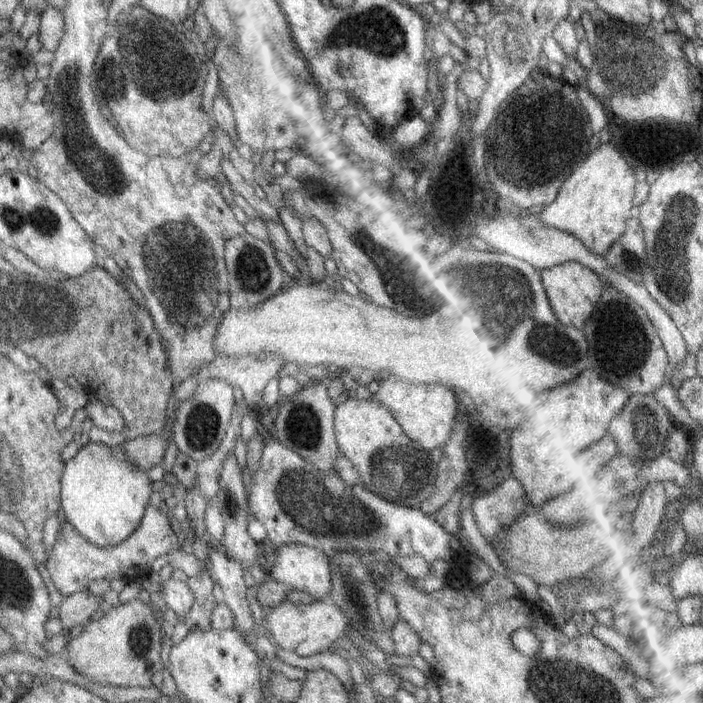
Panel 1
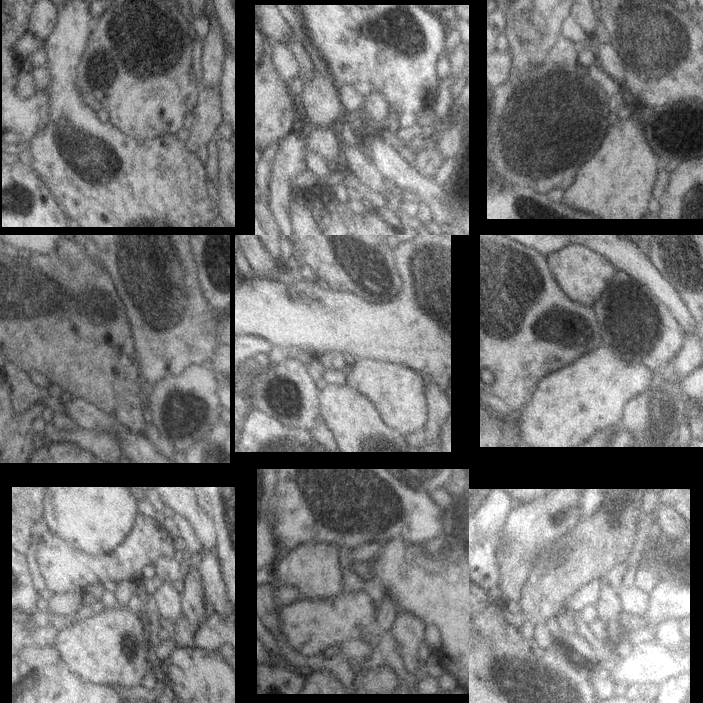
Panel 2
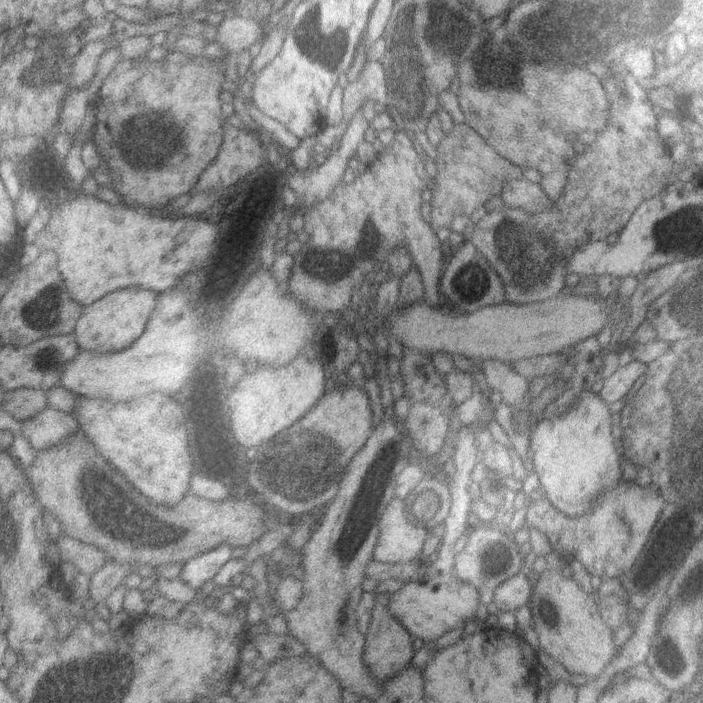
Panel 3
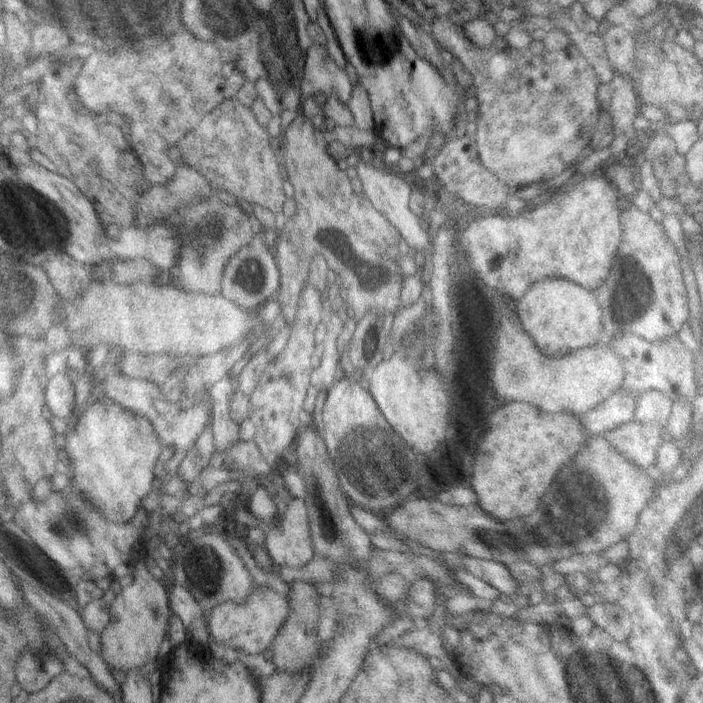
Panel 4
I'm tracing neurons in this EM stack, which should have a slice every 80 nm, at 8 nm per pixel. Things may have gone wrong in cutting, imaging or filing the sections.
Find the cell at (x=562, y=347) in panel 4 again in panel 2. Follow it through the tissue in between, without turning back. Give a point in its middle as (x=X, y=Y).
(x=584, y=275)

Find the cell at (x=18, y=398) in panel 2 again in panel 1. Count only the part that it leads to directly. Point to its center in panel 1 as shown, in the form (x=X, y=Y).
(x=74, y=399)

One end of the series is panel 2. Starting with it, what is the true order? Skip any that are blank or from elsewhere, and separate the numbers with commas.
2, 1, 3, 4

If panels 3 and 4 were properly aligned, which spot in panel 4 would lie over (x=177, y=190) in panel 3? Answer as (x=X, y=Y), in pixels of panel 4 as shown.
(x=514, y=184)

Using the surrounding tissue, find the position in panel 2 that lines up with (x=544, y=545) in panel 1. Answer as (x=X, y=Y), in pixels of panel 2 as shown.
(x=521, y=549)

